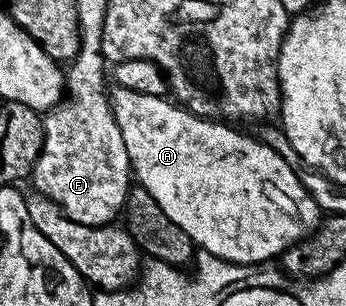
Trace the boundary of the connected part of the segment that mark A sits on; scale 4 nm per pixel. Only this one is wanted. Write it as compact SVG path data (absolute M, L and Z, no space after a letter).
M113 86L109 90L109 100L111 111L115 117L116 123L122 133L122 138L128 152L129 163L131 172L137 181L137 184L157 201L158 205L162 208L162 213L173 221L174 225L178 225L180 229L188 237L192 243L203 251L210 252L224 263L236 263L254 265L256 263L264 263L277 258L282 255L288 247L293 244L299 243L303 238L307 238L318 228L322 218L322 212L317 202L310 197L310 193L302 185L299 172L293 169L294 166L289 160L281 157L278 152L266 145L263 140L259 138L252 138L232 127L231 124L221 120L203 119L198 115L193 114L192 111L186 110L184 107L176 104L173 100L165 96L146 95L146 93L136 92L128 88Z

